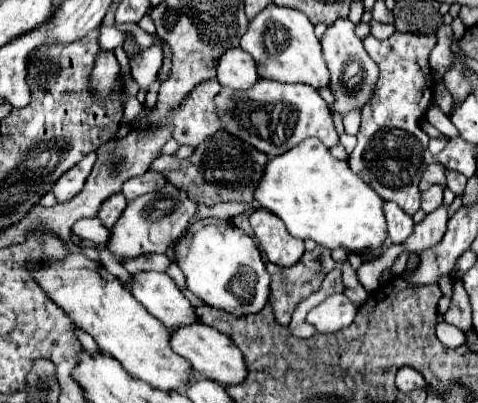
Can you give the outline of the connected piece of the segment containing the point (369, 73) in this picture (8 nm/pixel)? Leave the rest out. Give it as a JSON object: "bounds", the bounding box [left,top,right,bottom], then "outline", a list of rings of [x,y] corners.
{"bounds":[322,19,378,115],"outline":[[[338,19],[334,25],[328,27],[328,31],[322,37],[324,59],[326,59],[330,75],[332,75],[330,89],[336,97],[332,111],[338,111],[342,115],[348,113],[350,109],[362,109],[368,103],[368,99],[376,87],[376,79],[378,79],[378,67],[376,67],[376,63],[372,63],[372,59],[364,51],[362,39],[356,37],[354,29],[356,29],[356,25],[352,21]]]}

